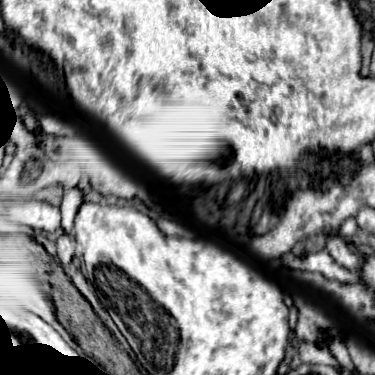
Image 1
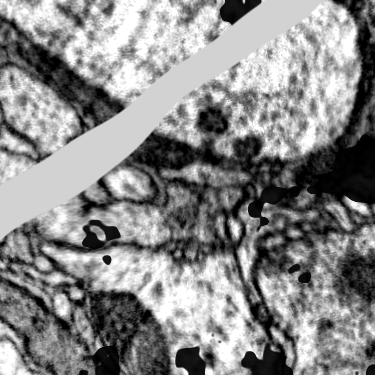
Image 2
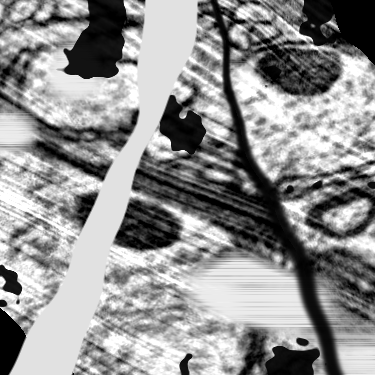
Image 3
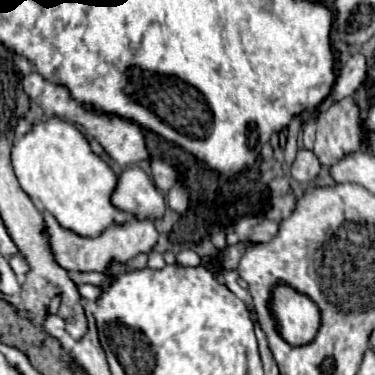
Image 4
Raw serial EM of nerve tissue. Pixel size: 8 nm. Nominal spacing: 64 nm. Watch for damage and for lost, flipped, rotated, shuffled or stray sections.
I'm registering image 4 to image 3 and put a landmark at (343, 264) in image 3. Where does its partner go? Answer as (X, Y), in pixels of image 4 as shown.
(339, 293)

